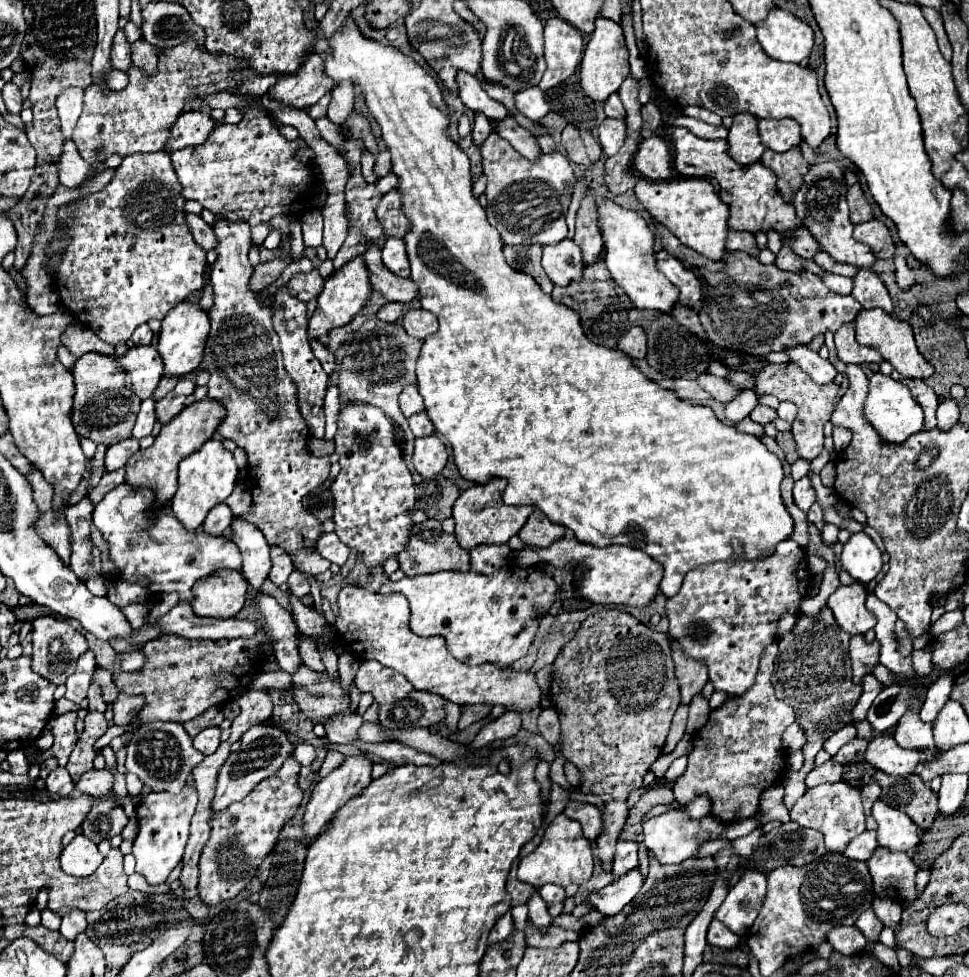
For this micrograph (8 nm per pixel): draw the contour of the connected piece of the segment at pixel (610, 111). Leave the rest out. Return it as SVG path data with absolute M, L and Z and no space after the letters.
M614 92L614 94L604 102L604 108L606 108L606 116L610 116L610 118L624 118L624 116L626 116L618 92Z

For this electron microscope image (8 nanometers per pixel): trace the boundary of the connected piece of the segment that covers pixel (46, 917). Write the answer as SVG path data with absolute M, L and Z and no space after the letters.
M42 910L42 926L46 926L46 928L50 928L50 930L58 930L60 928L60 916L58 914L54 914L52 910Z

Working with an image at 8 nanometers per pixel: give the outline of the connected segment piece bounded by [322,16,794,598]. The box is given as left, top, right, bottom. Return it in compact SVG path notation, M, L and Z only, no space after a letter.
M348 16L344 24L328 38L330 50L328 54L322 54L324 60L324 70L326 74L334 80L334 84L340 84L344 80L352 80L354 86L360 90L372 118L378 122L382 128L382 140L392 154L392 168L390 172L396 174L398 178L398 194L402 198L402 210L410 220L410 230L404 236L406 242L406 252L410 260L410 278L418 286L418 302L424 310L432 312L438 318L438 330L430 336L424 338L420 356L418 356L418 366L416 366L416 376L418 376L418 390L424 398L426 404L426 414L432 418L432 424L436 432L444 434L444 438L452 446L454 462L458 466L458 472L462 478L470 482L488 482L492 476L500 476L508 480L508 486L504 490L504 502L512 506L522 506L522 504L534 504L540 508L552 522L566 526L574 532L574 536L580 542L604 548L608 544L626 544L632 548L638 548L646 552L650 558L660 562L664 566L664 576L660 582L660 592L664 596L674 596L680 590L682 578L686 572L730 560L734 558L734 548L732 540L742 542L742 558L744 560L756 560L762 556L772 554L778 542L788 540L790 532L794 532L794 520L790 518L782 498L780 498L780 480L784 476L780 460L756 438L750 434L738 432L734 426L722 424L714 412L708 406L700 404L688 404L680 398L676 398L672 392L664 390L650 378L646 378L638 368L632 366L632 360L612 348L602 348L590 342L580 326L580 316L578 312L570 310L568 306L562 306L554 302L554 298L530 278L530 274L522 274L514 270L506 260L504 260L504 244L500 240L498 230L494 230L488 220L484 208L478 204L478 198L472 194L472 174L470 174L470 160L464 154L464 150L450 138L448 128L450 128L450 118L448 118L448 106L442 98L442 92L436 84L436 80L408 54L400 52L400 48L394 46L384 46L376 40L366 38L360 28L356 26L354 18Z

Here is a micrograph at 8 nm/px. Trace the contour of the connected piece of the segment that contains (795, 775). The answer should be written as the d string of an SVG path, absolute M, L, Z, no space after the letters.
M824 608L816 618L802 616L796 624L796 628L782 636L778 642L780 654L776 658L774 674L772 674L772 686L778 694L778 698L786 704L790 704L796 712L796 720L806 732L806 746L802 748L804 752L804 766L798 772L788 772L784 780L784 804L790 810L796 800L806 792L804 778L806 774L814 768L814 758L822 744L842 726L852 724L850 712L856 704L856 700L862 694L862 686L858 686L856 694L856 684L852 682L852 670L850 670L850 656L848 656L848 640L850 634L842 632L828 608Z

